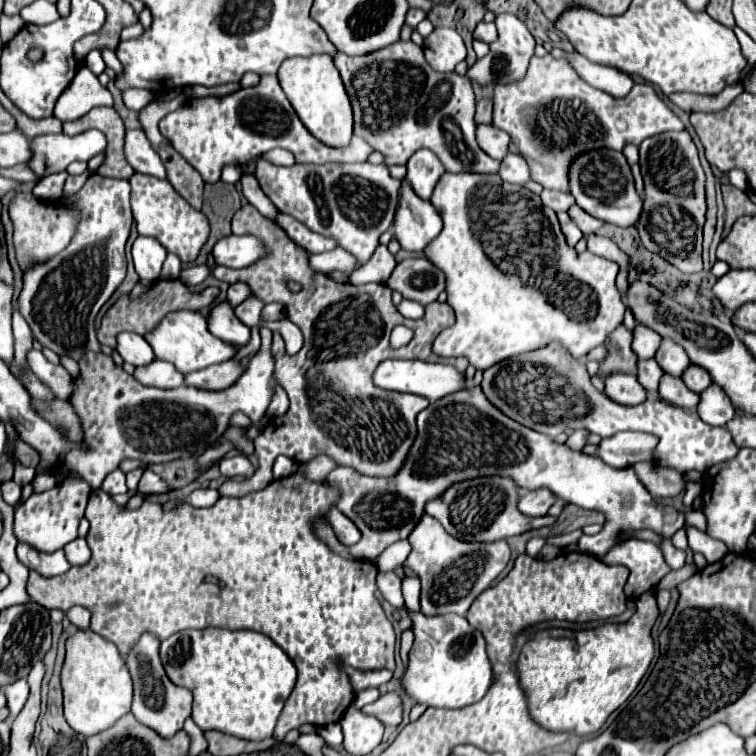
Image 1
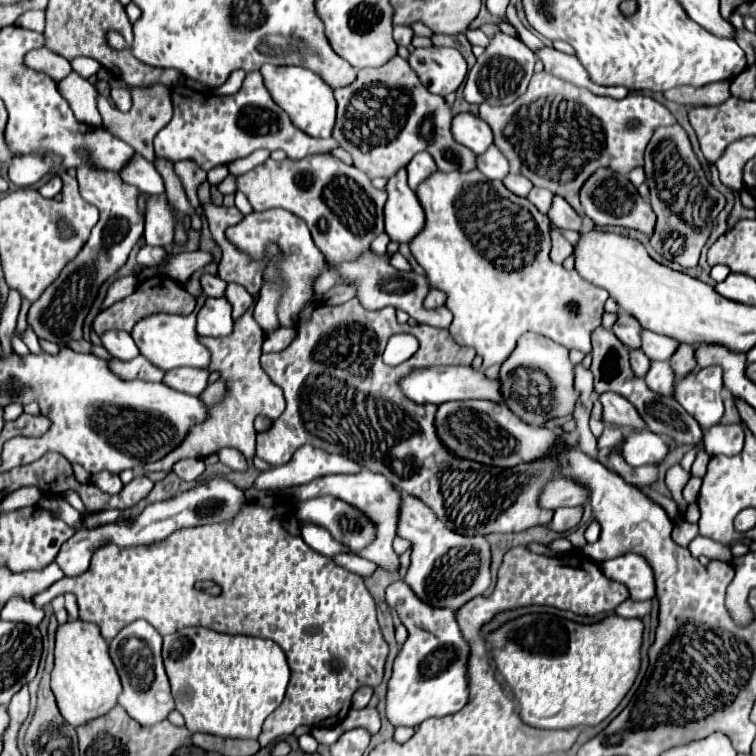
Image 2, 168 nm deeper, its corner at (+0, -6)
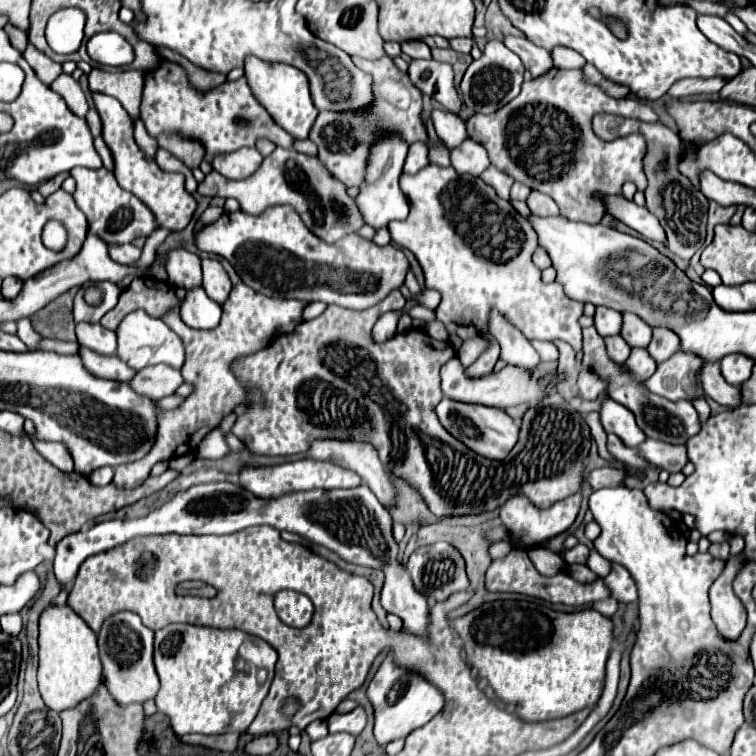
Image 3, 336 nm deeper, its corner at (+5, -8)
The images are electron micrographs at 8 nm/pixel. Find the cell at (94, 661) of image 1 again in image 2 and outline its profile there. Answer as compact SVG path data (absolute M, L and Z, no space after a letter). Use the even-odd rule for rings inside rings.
M78 619L60 625L56 633L54 655L56 655L56 663L52 671L52 691L56 695L62 717L72 727L80 727L98 717L104 717L118 705L122 683L110 659L108 643L98 633L98 627L94 623L86 625L84 621Z

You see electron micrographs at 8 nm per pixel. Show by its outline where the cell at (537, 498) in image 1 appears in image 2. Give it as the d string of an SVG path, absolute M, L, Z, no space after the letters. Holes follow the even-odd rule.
M548 481L538 499L540 509L550 509L550 511L582 503L586 503L586 489L574 485L574 481Z

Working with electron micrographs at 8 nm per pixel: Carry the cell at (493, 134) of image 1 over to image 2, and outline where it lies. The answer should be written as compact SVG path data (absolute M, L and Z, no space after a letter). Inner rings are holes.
M470 113L454 117L452 133L456 141L472 149L476 155L486 153L486 149L494 145L494 133L488 127L488 123L484 123L480 117L474 117Z

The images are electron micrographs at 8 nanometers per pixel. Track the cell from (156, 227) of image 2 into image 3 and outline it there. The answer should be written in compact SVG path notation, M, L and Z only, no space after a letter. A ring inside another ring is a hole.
M93 93L93 103L95 103L95 109L103 123L101 135L113 155L113 163L115 163L113 173L115 173L119 185L125 191L131 191L133 195L137 195L155 213L161 227L171 229L171 231L185 229L197 209L193 195L187 193L187 189L185 189L185 177L181 173L167 173L155 161L145 157L145 153L139 149L139 145L133 139L131 117L127 111L123 111L121 103L115 97L109 97L105 93Z

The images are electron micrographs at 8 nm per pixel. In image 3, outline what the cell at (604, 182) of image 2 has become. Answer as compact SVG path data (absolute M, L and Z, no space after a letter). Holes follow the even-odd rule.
M619 195L619 197L611 197L607 201L607 213L611 213L615 219L623 221L637 233L641 233L649 239L661 237L661 241L665 243L663 231L661 231L661 227L657 227L657 217L653 217L653 213L649 213L647 207L639 207L633 201L625 201L625 197Z

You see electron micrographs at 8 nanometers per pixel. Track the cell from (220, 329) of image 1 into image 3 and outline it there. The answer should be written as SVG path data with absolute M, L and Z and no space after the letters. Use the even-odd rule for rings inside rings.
M191 287L181 301L181 319L193 329L213 329L221 319L221 305L213 303L203 287Z

